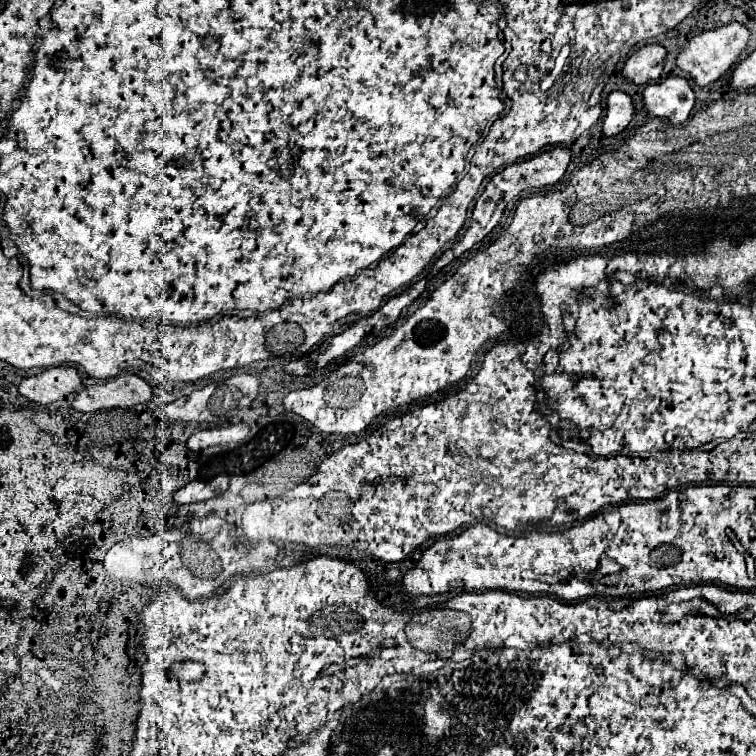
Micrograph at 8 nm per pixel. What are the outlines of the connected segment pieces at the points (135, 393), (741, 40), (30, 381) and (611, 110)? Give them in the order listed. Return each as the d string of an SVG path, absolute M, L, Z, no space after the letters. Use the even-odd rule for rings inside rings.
M121 374L105 384L83 388L71 402L77 412L99 412L109 408L131 408L151 400L151 386L135 376Z
M733 22L733 24L725 24L721 28L715 28L715 30L709 30L709 32L701 32L699 36L693 36L685 48L681 48L681 52L677 54L677 68L685 70L697 86L707 86L715 80L719 80L733 64L735 60L739 58L739 54L745 50L747 46L747 40L749 40L749 30L739 24L739 22Z
M55 366L41 374L23 378L19 384L19 394L37 404L51 404L69 396L71 392L79 392L81 376L75 366Z
M611 92L607 98L607 112L603 118L603 136L615 136L625 130L625 126L631 122L635 114L635 106L631 96L625 92Z

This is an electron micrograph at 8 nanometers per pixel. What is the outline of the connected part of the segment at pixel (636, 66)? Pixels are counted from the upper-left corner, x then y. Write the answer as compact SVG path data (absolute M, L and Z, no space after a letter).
M649 44L639 48L631 54L631 58L625 62L621 74L623 78L631 80L633 84L651 84L655 82L663 72L663 58L665 48L659 44Z

